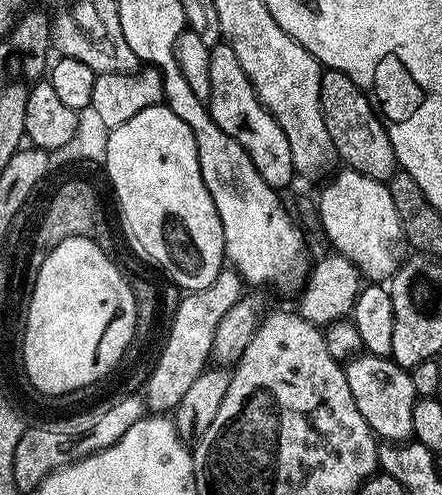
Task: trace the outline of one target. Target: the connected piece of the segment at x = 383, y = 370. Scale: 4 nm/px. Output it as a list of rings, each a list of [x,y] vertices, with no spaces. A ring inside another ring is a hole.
[[[364,352],[351,357],[344,364],[344,373],[346,382],[350,382],[354,406],[358,406],[362,418],[366,418],[381,441],[408,442],[413,439],[414,406],[418,397],[409,369],[398,366],[389,357]]]

